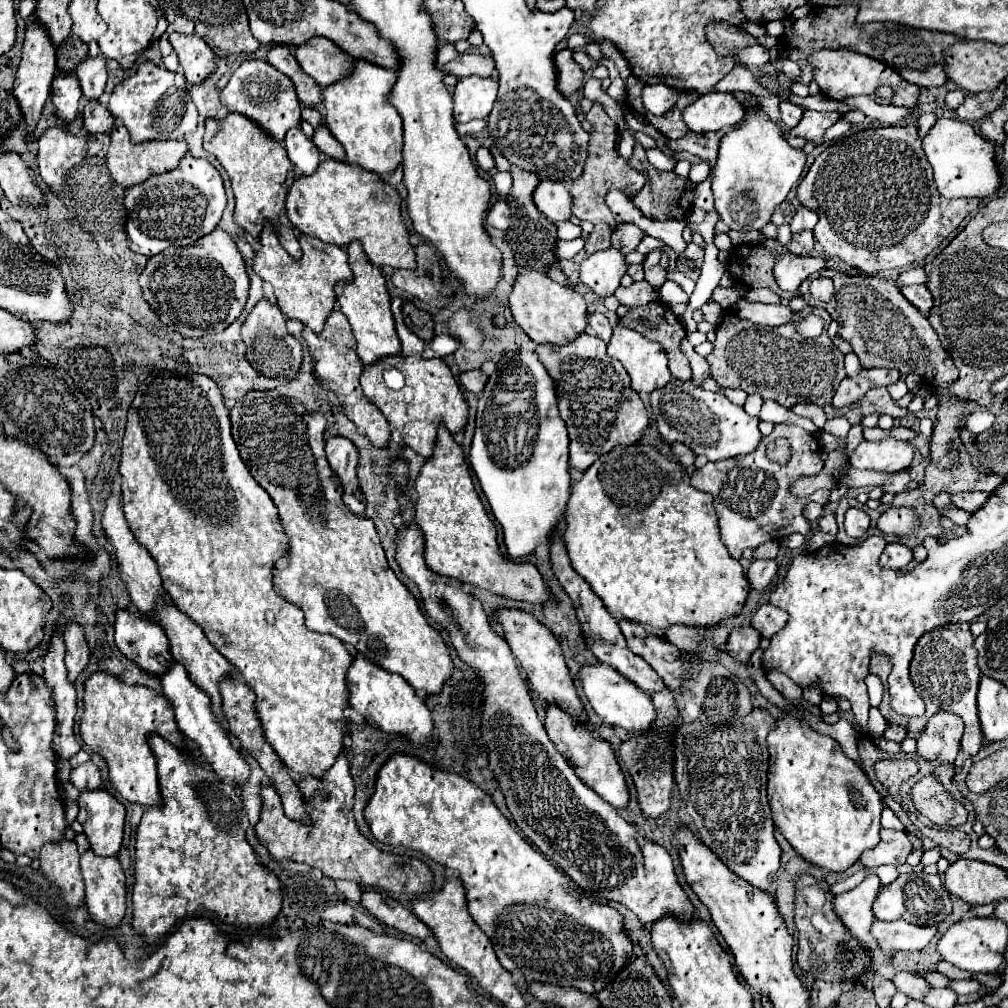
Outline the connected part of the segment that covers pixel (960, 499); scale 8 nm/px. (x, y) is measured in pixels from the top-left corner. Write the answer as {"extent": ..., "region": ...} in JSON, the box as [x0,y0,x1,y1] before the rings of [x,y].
{"extent":[951,492,989,512],"region":[[[961,492],[961,494],[953,494],[951,502],[957,508],[963,508],[967,512],[975,512],[987,502],[987,498],[989,498],[987,492]]]}

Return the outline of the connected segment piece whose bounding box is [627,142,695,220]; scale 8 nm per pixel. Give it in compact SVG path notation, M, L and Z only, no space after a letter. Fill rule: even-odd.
M635 142L633 154L631 154L631 158L627 160L627 164L647 176L647 186L643 186L643 190L633 198L633 204L635 204L647 218L651 218L651 220L667 220L667 218L673 216L675 220L681 220L681 218L687 216L687 212L689 212L689 208L691 208L691 202L693 202L695 184L693 184L693 188L691 188L691 182L689 182L689 180L679 180L679 178L677 178L675 174L671 174L671 172L665 174L665 172L653 168L653 166L649 164L647 156L645 156L645 148L643 148L639 142ZM679 184L681 184L681 188L683 188L681 196L679 196Z

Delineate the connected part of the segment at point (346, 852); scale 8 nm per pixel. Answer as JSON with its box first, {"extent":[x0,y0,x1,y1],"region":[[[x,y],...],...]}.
{"extent":[255,754,435,894],"region":[[[341,754],[331,770],[323,776],[323,780],[317,780],[313,776],[307,776],[299,782],[299,790],[303,794],[303,800],[311,806],[311,826],[303,826],[299,822],[289,820],[283,814],[281,800],[273,786],[261,786],[261,798],[263,798],[263,810],[261,820],[255,826],[255,832],[259,840],[269,848],[273,860],[295,860],[309,864],[311,868],[319,868],[325,876],[333,880],[353,880],[361,888],[379,888],[383,892],[395,892],[395,894],[429,894],[435,886],[433,872],[415,858],[409,858],[409,866],[405,866],[405,858],[389,858],[379,848],[375,848],[355,826],[353,818],[353,778],[349,774],[349,762],[347,754]]]}

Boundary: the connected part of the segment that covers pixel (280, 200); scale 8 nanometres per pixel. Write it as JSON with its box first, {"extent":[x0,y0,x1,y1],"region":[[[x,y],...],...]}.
{"extent":[205,114,299,260],"region":[[[229,114],[223,122],[207,120],[207,132],[213,132],[213,136],[205,140],[205,150],[217,156],[217,160],[231,178],[235,194],[233,220],[253,238],[259,238],[265,220],[269,220],[281,240],[281,246],[293,256],[293,260],[299,260],[299,238],[295,236],[295,228],[285,212],[285,196],[289,192],[289,184],[293,184],[295,180],[295,172],[291,170],[293,164],[285,148],[241,114]]]}

